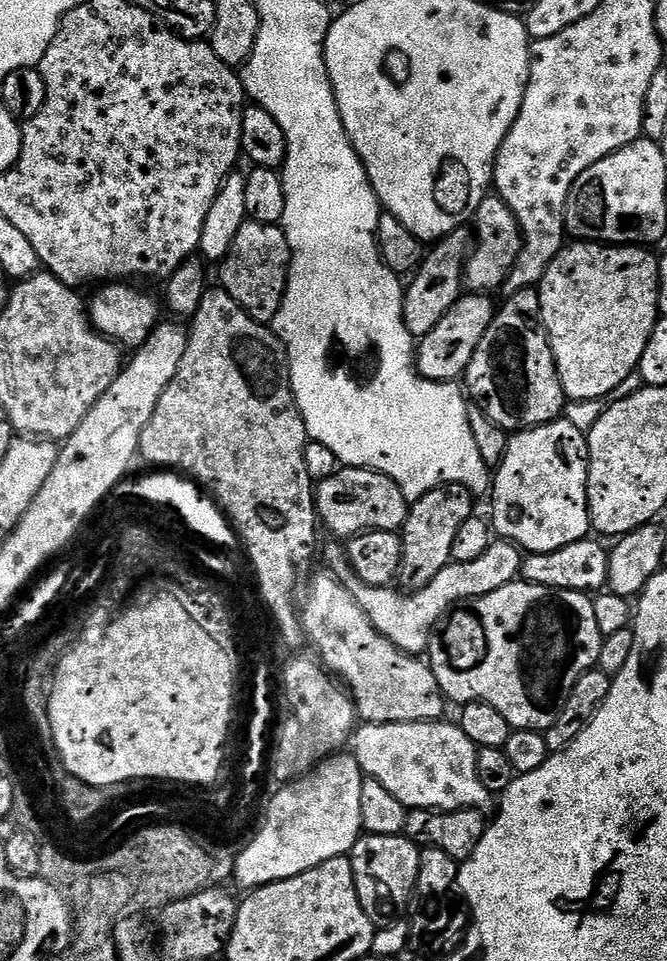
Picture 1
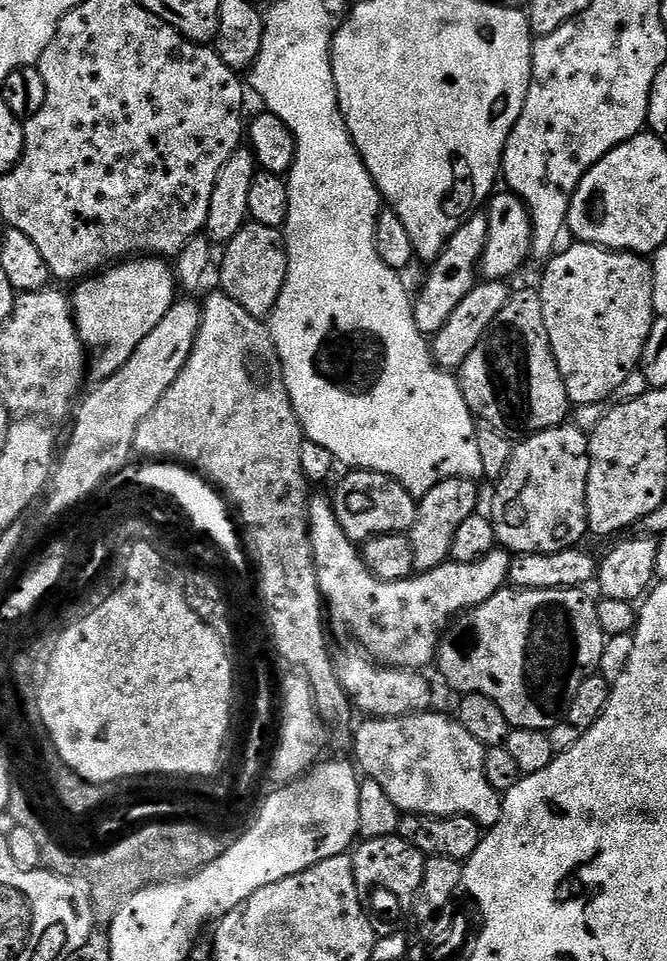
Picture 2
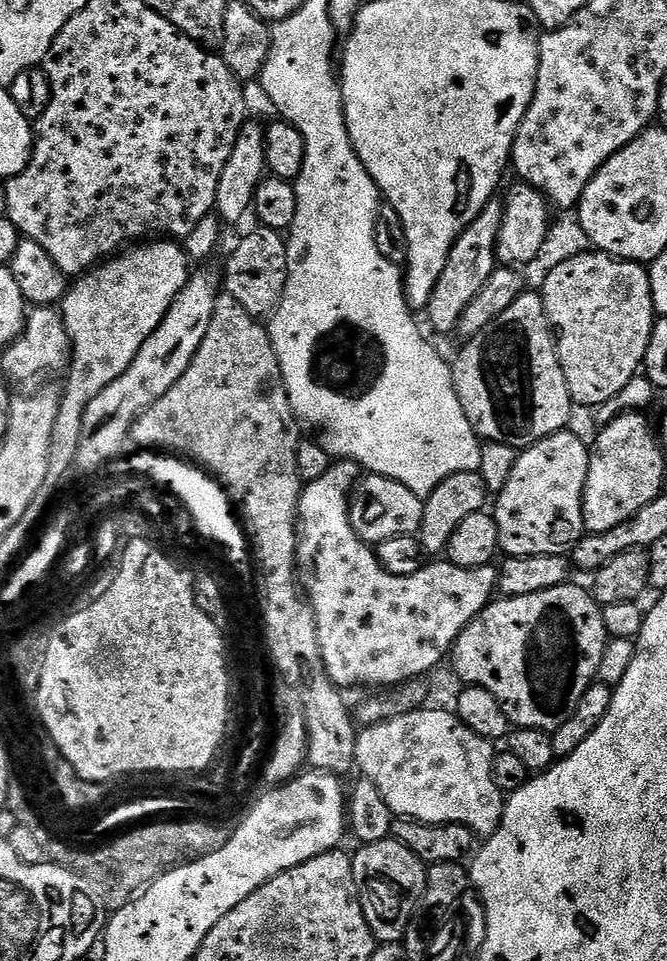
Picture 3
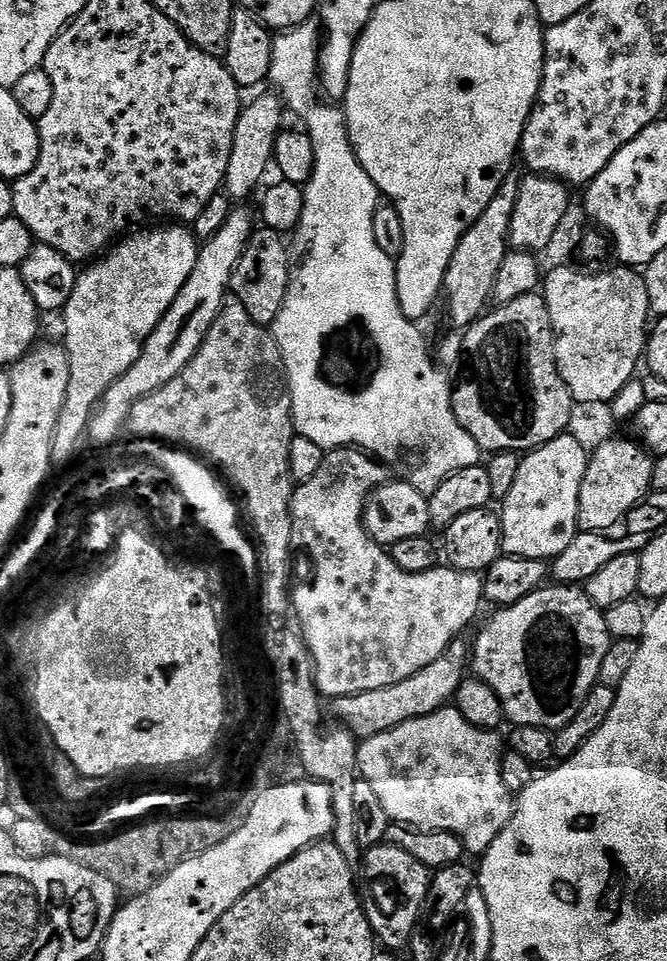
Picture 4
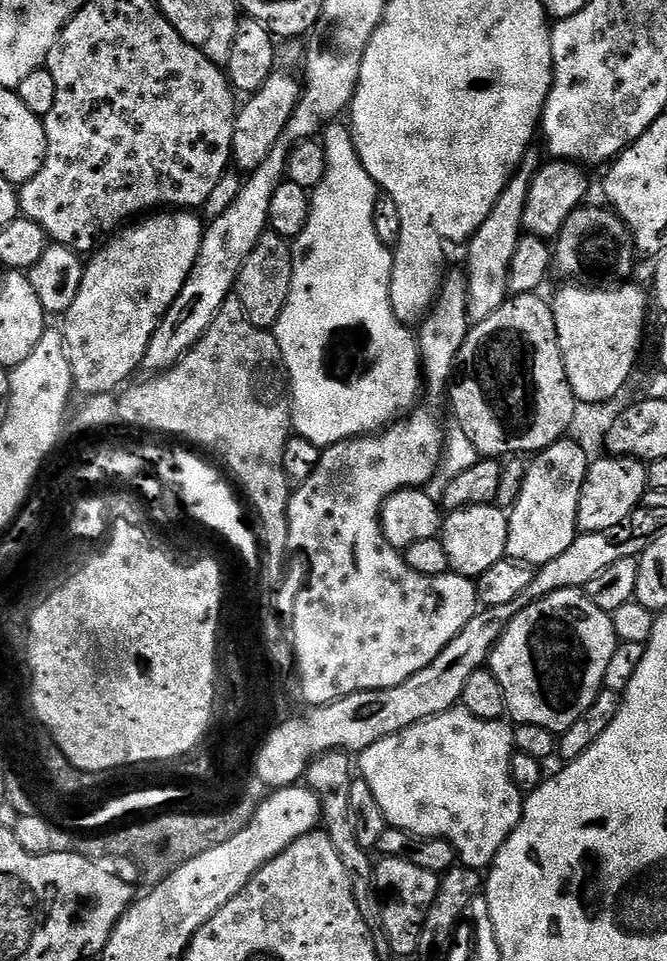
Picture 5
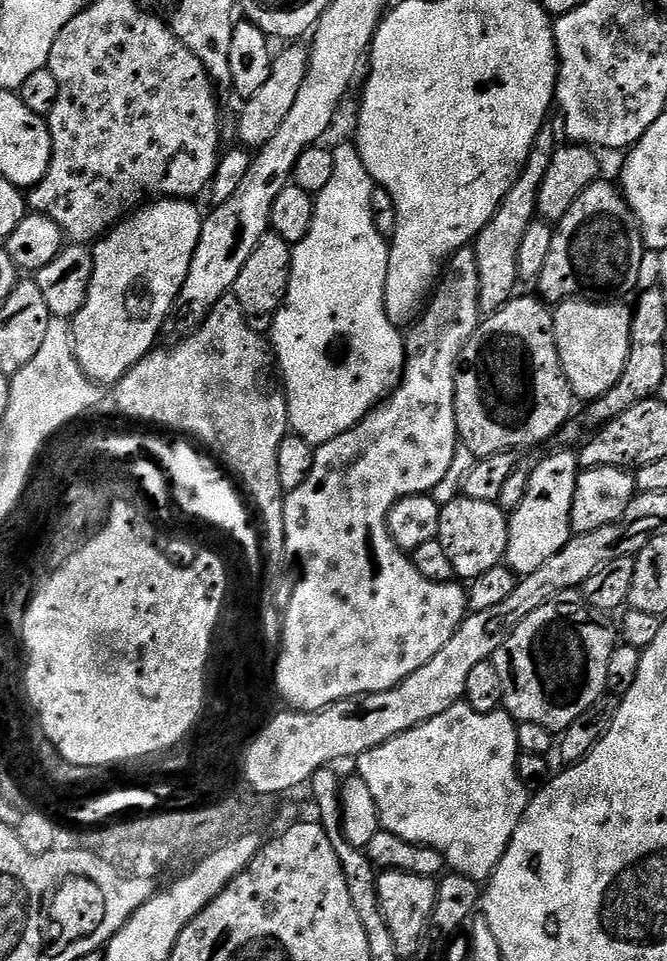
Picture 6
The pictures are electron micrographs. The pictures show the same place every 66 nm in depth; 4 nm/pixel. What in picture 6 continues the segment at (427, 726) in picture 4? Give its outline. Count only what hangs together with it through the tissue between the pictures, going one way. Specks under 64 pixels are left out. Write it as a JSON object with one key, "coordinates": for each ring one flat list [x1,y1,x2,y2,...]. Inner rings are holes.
{"coordinates":[[461,702,450,706,450,710,438,714,438,718,430,718,426,722,422,722,418,726,390,738,382,746,378,746,369,752,363,752,361,756,355,757,355,771,366,782,366,786,370,786,370,794,374,794,374,802,378,802,381,829,390,834,398,834,398,838,406,838,406,842,411,844,421,844,438,850,438,854,442,854,445,865,453,872,462,874,471,880,481,882,491,880,492,875,496,872,496,867,500,865,506,850,510,846,510,838,514,838,514,830,518,830,518,822,522,822,522,818,526,814,530,799,528,787,521,782,518,774,521,751,518,746,517,723,509,712,501,710,490,714,478,714,478,710,474,710,466,702]]}

